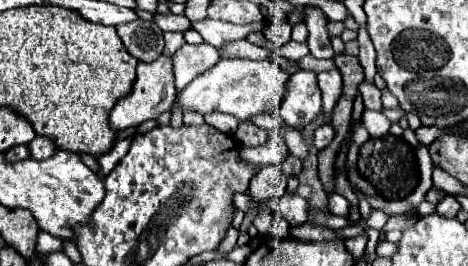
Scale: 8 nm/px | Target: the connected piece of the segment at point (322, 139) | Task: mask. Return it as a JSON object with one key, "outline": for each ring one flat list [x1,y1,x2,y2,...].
{"outline":[[323,124,323,126,319,126,319,128,315,130,315,138,313,138,315,148,317,148,317,150,327,148,327,146,333,142,333,138,335,138,335,128,333,128,331,124]]}

